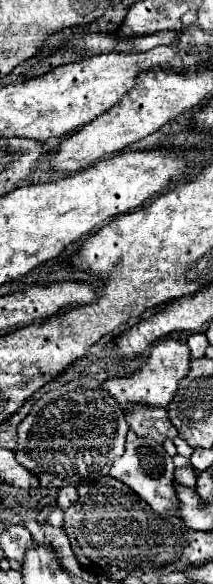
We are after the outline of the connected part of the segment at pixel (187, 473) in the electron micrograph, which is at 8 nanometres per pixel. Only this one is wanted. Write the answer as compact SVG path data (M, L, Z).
M190 467L176 469L176 473L174 473L174 483L180 483L180 485L184 485L184 487L194 489L194 487L196 487L196 477L194 477L194 471L192 471Z

